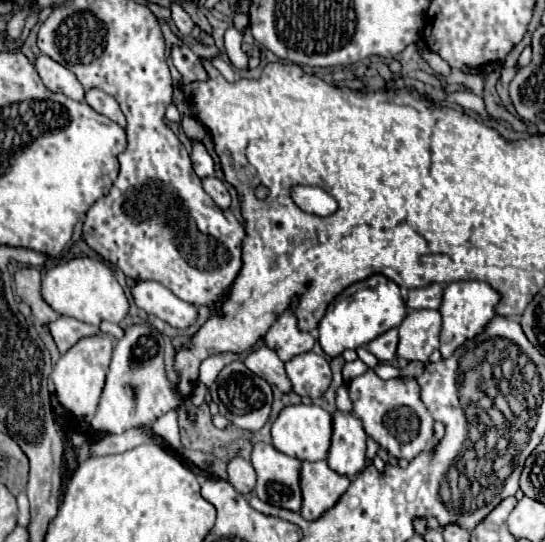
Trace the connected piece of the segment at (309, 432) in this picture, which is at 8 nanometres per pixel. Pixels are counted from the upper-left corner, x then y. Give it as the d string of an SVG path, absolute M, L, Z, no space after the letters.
M288 405L272 423L272 445L300 461L322 461L332 441L332 415L318 405Z

